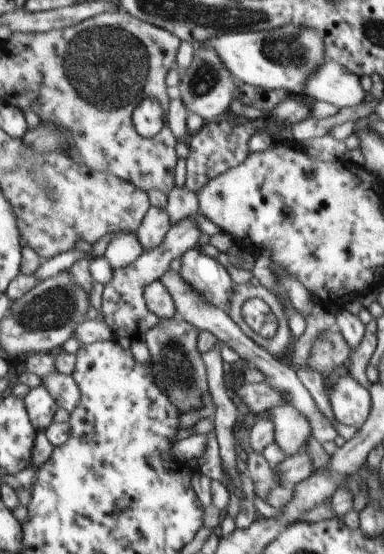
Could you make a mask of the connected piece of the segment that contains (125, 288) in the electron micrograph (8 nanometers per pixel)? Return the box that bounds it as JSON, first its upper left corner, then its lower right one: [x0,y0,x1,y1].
[101,216,203,342]

